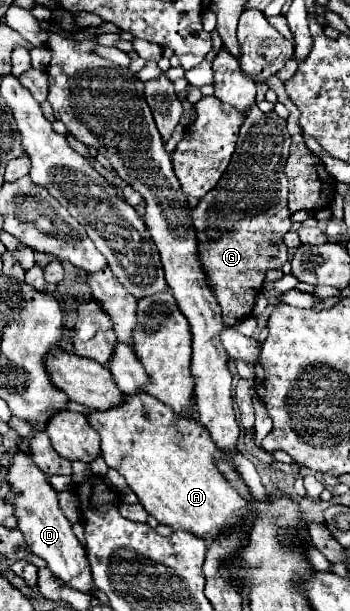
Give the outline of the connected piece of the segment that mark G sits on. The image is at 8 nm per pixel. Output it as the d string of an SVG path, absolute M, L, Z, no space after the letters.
M257 106L249 112L245 118L235 154L217 182L217 186L199 200L199 204L193 208L193 228L197 232L197 252L199 252L199 262L205 270L207 282L215 292L217 304L221 306L223 314L223 326L231 328L235 322L247 318L255 306L257 294L263 288L265 272L269 268L281 268L287 262L287 246L283 244L285 232L291 230L291 212L287 208L287 178L283 174L285 170L285 160L289 154L289 144L291 136L287 132L287 122L279 118L275 112L263 114Z

